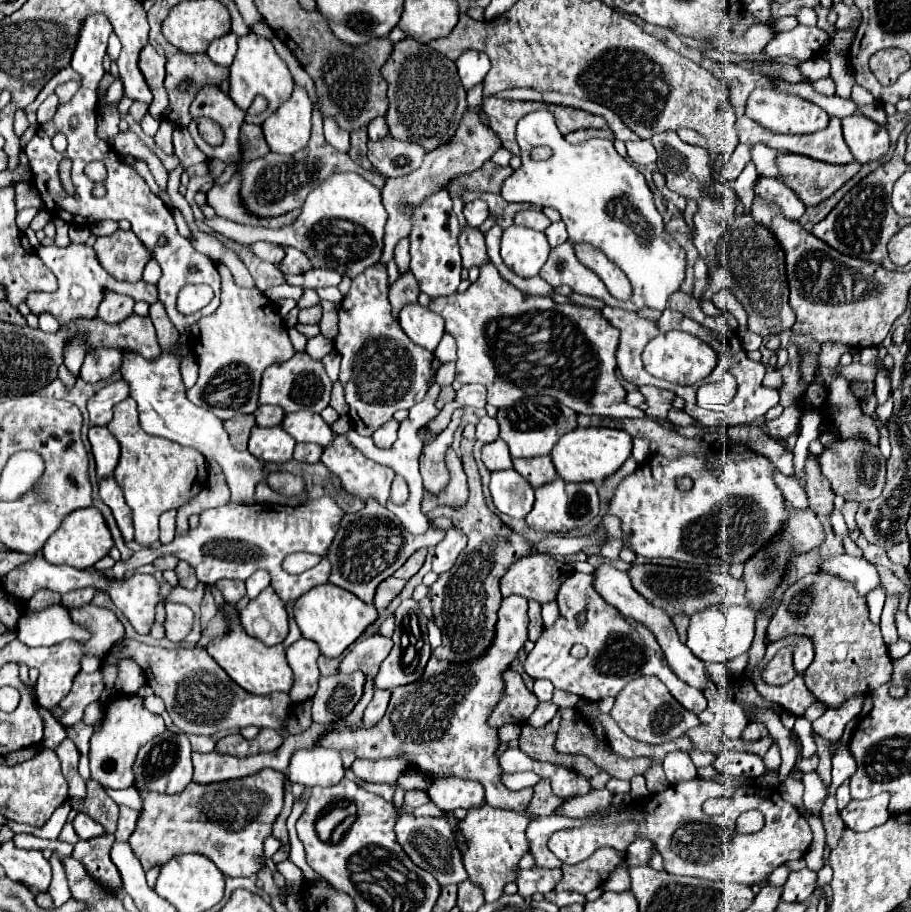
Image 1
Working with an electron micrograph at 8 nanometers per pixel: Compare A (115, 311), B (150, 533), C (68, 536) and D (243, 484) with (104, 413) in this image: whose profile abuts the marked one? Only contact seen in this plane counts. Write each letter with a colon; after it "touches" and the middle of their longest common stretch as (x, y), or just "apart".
A: apart
B: touches (113, 408)
C: apart
D: touches (128, 384)

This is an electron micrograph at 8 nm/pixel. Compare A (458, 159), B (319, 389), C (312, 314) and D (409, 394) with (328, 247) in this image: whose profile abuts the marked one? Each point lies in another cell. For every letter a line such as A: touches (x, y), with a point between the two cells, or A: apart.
A: touches (384, 225)
B: apart
C: apart
D: touches (365, 268)

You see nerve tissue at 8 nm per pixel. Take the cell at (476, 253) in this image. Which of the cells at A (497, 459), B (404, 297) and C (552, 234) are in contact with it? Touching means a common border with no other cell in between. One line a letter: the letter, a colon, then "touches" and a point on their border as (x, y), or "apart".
A: apart
B: apart
C: apart

